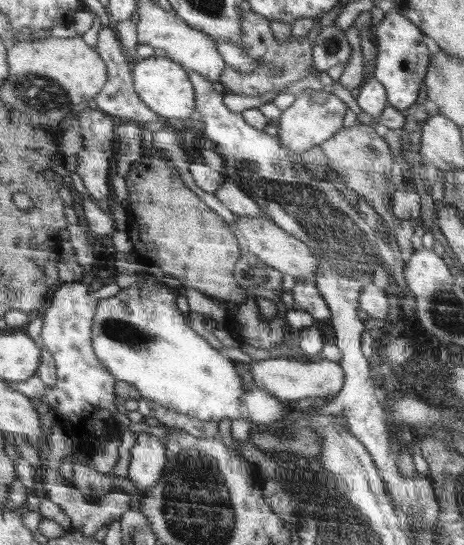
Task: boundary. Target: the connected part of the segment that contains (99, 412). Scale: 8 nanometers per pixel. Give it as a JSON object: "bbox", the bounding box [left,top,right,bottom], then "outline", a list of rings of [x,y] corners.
{"bbox":[40,281,120,433],"outline":[[[81,281],[66,282],[62,290],[54,292],[54,298],[48,304],[43,315],[40,341],[54,357],[57,382],[46,388],[44,401],[55,408],[56,416],[60,416],[62,424],[72,426],[83,424],[94,427],[101,433],[108,430],[109,420],[114,420],[116,404],[114,404],[114,376],[104,368],[105,364],[97,357],[92,345],[92,326],[94,310],[99,301],[112,298],[120,293],[115,283],[104,285],[99,289],[88,287]]]}

